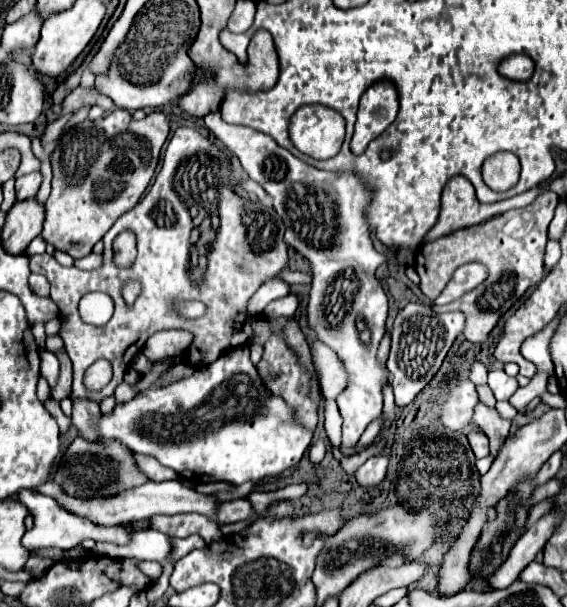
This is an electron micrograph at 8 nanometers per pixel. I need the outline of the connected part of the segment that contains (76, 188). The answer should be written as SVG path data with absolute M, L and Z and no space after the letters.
M120 108L106 118L96 122L86 120L70 128L50 156L54 178L52 194L44 204L46 220L42 238L74 258L86 256L112 228L116 218L142 198L158 166L168 130L168 118L162 112L134 120L132 114Z

